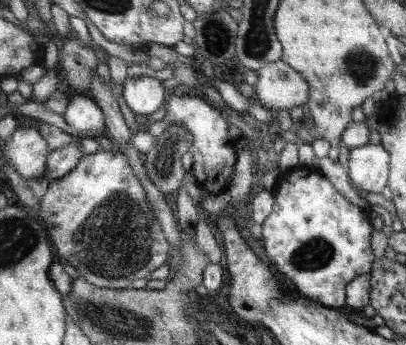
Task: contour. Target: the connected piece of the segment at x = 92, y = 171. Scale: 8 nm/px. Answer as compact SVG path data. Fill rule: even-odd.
M117 148L84 154L66 175L47 181L46 192L39 201L37 218L48 227L52 247L55 247L59 259L73 265L81 279L96 284L96 287L117 290L132 288L134 280L148 278L170 259L171 244L155 212L151 210L143 184Z

